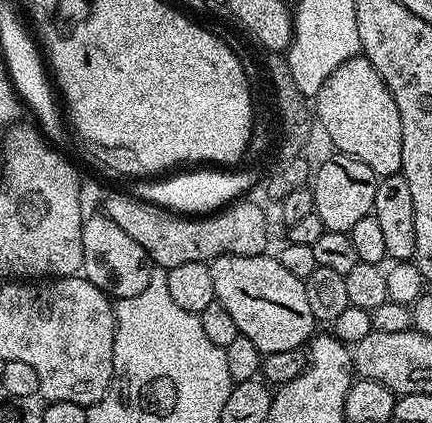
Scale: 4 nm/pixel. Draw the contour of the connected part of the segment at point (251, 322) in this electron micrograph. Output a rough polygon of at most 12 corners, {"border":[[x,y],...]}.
{"border":[[277,256],[209,262],[214,299],[264,355],[302,349],[316,320]]}

